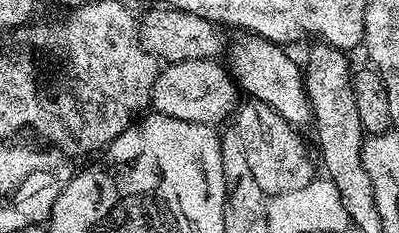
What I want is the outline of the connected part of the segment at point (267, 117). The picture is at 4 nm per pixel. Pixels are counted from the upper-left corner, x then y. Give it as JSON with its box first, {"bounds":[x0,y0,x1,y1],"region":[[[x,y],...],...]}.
{"bounds":[234,101,315,198],"region":[[[251,101],[249,105],[239,109],[236,116],[238,122],[235,121],[234,126],[239,132],[248,167],[260,190],[267,197],[273,198],[299,191],[315,181],[314,164],[297,127],[262,102]]]}

